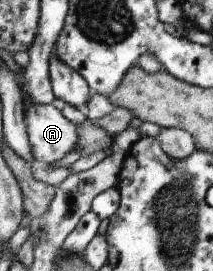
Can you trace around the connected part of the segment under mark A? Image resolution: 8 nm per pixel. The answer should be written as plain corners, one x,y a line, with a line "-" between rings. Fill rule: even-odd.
57,106
26,107
25,116
33,155
39,164
60,162
79,146
79,128

